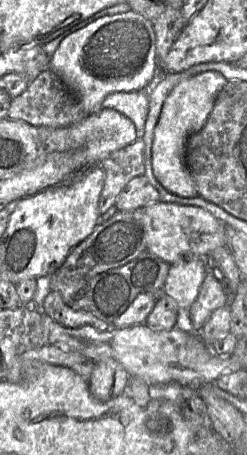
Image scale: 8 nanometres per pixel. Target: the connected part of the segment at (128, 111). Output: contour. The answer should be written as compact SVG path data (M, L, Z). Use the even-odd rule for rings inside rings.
M149 91L116 92L108 95L102 108L113 109L125 115L135 124L138 138L143 137L149 112Z

